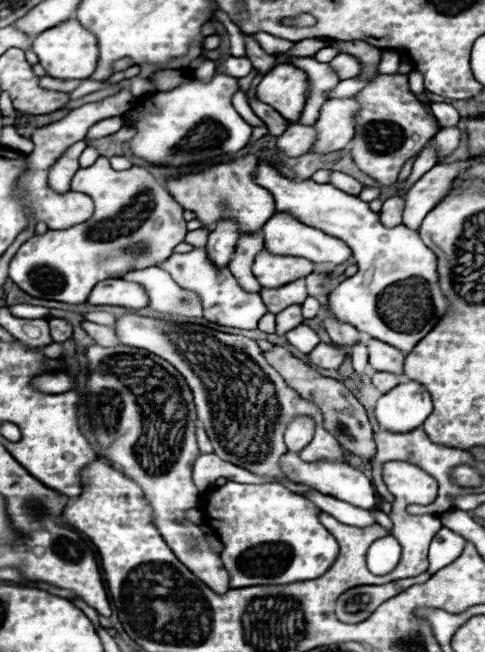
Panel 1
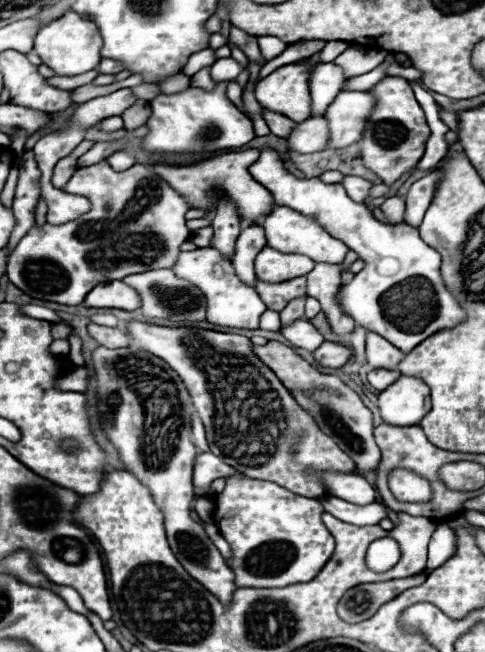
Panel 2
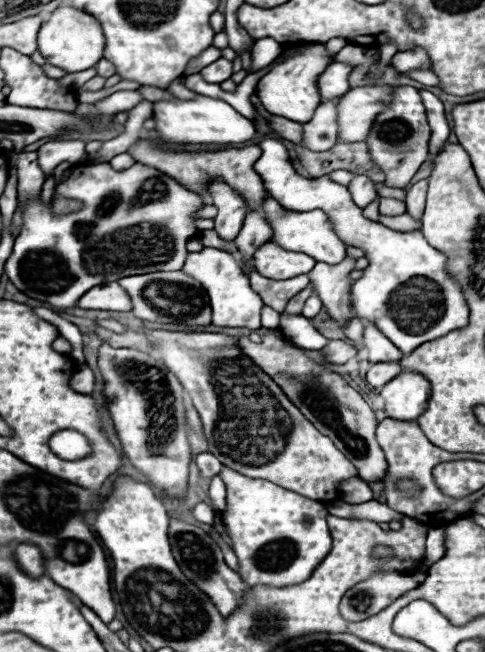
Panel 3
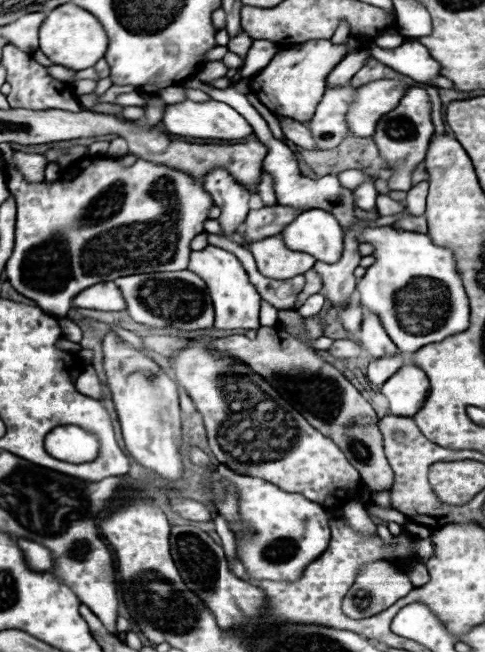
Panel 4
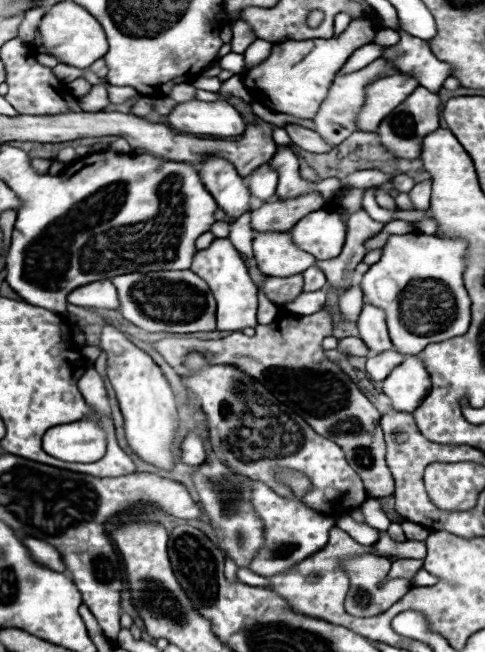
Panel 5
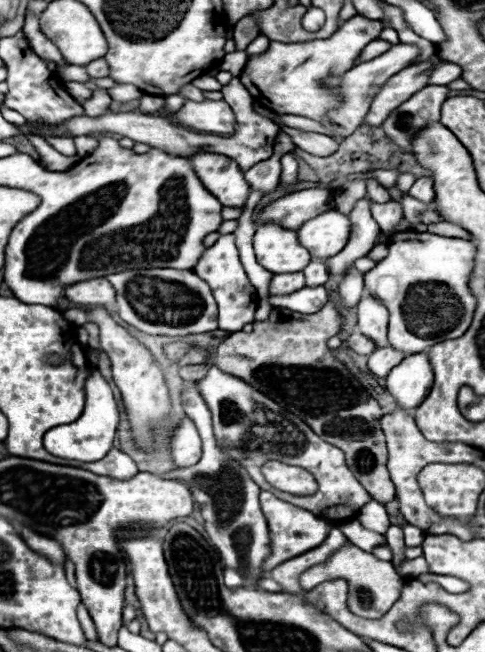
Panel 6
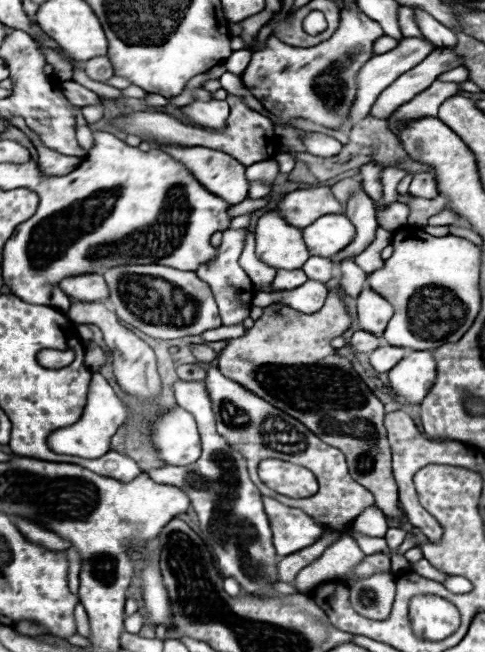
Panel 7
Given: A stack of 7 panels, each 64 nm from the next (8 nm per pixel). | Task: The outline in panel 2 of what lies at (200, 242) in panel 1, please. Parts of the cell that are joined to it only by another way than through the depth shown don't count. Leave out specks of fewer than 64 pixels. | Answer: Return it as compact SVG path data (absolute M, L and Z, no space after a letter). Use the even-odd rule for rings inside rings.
M206 226L206 228L200 228L196 230L188 240L194 242L196 246L210 246L210 238L212 238L212 228Z

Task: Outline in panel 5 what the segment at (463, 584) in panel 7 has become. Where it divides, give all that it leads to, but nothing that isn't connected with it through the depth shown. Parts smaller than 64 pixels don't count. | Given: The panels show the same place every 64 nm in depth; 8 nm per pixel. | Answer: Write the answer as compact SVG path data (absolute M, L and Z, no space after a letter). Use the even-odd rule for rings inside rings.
M422 568L411 579L411 584L413 586L431 586L436 584L437 581L438 581L438 578L431 575L429 572L427 572Z

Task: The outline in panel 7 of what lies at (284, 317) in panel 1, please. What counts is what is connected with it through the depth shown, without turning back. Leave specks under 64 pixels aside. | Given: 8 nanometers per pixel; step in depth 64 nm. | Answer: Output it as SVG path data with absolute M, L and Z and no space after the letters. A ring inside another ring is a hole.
M310 256L308 262L304 264L304 272L308 278L314 278L318 282L328 282L334 272L334 262L332 258L320 258L320 256Z

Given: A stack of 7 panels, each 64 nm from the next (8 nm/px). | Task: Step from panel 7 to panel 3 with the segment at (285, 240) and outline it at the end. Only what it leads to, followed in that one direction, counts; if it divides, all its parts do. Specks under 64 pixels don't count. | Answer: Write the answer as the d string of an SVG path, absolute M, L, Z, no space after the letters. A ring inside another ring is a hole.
M274 242L262 244L254 254L256 272L270 280L288 280L300 274L308 274L316 260L302 252L288 252Z

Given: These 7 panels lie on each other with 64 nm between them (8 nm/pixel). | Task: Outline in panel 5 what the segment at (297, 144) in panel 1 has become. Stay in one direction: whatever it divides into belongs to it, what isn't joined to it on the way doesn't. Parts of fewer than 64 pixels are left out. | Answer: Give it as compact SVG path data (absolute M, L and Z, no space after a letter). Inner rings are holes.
M378 58L374 60L372 64L368 64L366 68L358 70L358 72L352 72L352 74L346 74L346 76L338 76L330 90L328 90L328 96L326 100L322 102L316 118L314 118L314 124L316 124L316 132L322 134L322 138L326 138L326 142L330 142L330 146L338 146L342 140L346 140L352 132L356 132L356 124L354 124L354 118L356 114L360 112L362 108L362 102L364 102L364 88L378 80L378 74L384 72L386 68L392 68L392 64L384 58Z

